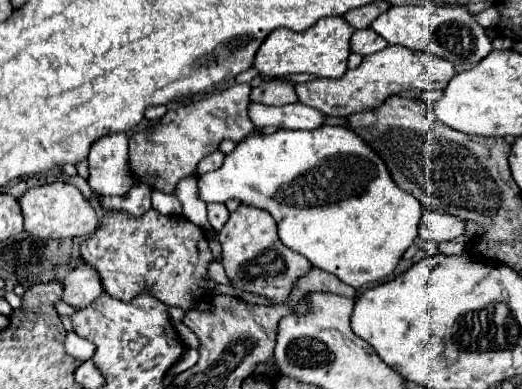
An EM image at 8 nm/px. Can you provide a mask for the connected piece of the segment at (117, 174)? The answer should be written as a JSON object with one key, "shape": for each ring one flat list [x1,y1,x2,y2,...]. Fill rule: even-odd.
{"shape":[[109,134,91,146,89,154,89,186,101,196,123,196,135,184,129,172,127,134]]}

